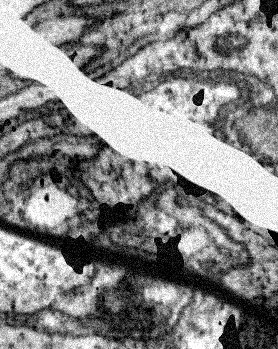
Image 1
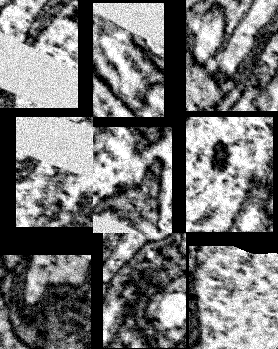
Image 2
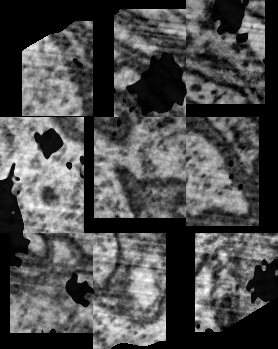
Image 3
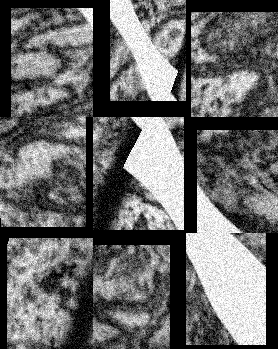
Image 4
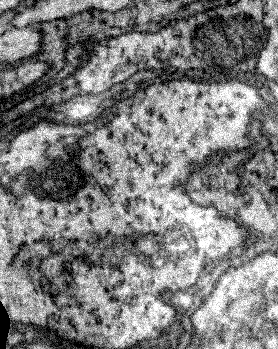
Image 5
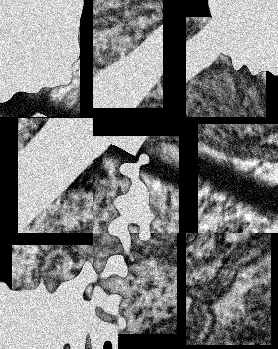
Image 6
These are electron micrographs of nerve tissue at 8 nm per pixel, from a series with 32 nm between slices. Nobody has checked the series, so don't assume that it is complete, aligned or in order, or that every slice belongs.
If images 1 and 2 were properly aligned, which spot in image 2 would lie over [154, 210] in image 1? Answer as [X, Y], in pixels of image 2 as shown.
[120, 202]

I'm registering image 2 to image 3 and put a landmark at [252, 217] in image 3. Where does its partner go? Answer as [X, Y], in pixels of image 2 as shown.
[23, 314]

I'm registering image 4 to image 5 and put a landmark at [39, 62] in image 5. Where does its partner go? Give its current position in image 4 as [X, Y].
[48, 88]

